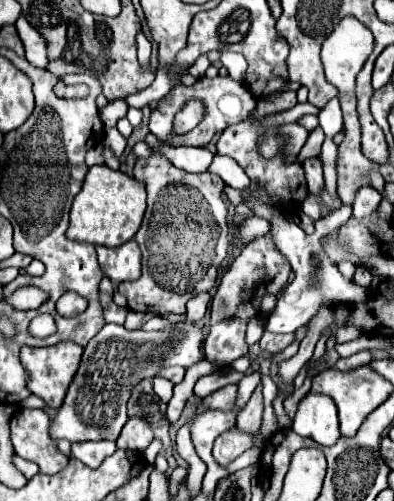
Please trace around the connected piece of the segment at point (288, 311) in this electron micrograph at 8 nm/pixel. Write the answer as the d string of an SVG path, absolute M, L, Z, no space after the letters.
M246 197L244 201L254 215L266 217L272 223L272 235L276 241L276 247L280 249L283 255L288 257L292 271L294 271L294 279L282 289L276 309L268 315L264 329L272 331L272 333L294 333L298 327L306 325L324 303L358 303L358 301L366 301L370 295L368 287L358 287L352 281L348 281L336 267L336 263L332 263L332 259L328 259L322 243L320 243L320 233L316 231L314 235L306 234L294 221L289 221L279 210L268 205L260 205L254 203Z

